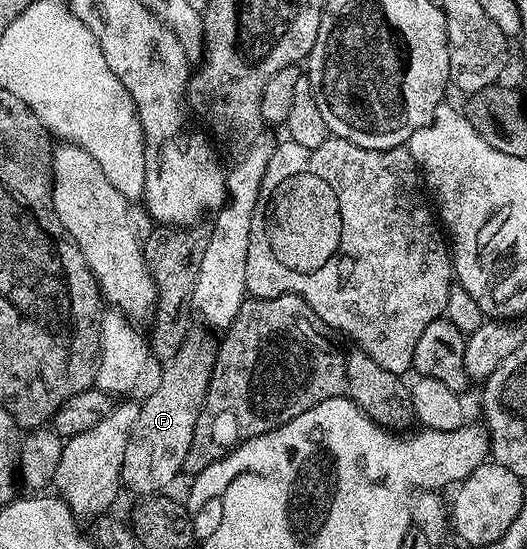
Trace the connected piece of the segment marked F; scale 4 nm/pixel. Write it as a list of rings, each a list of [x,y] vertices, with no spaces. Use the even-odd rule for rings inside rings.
[[[191,332],[183,341],[180,351],[174,360],[165,366],[162,378],[158,381],[158,389],[147,395],[146,401],[140,404],[140,415],[136,415],[136,427],[132,427],[132,435],[124,447],[124,463],[122,464],[121,484],[126,485],[142,499],[151,495],[161,494],[178,477],[178,472],[183,472],[186,456],[192,447],[192,435],[196,431],[196,419],[206,401],[206,392],[210,376],[214,374],[214,354],[216,352],[215,338],[210,338],[209,332]]]

